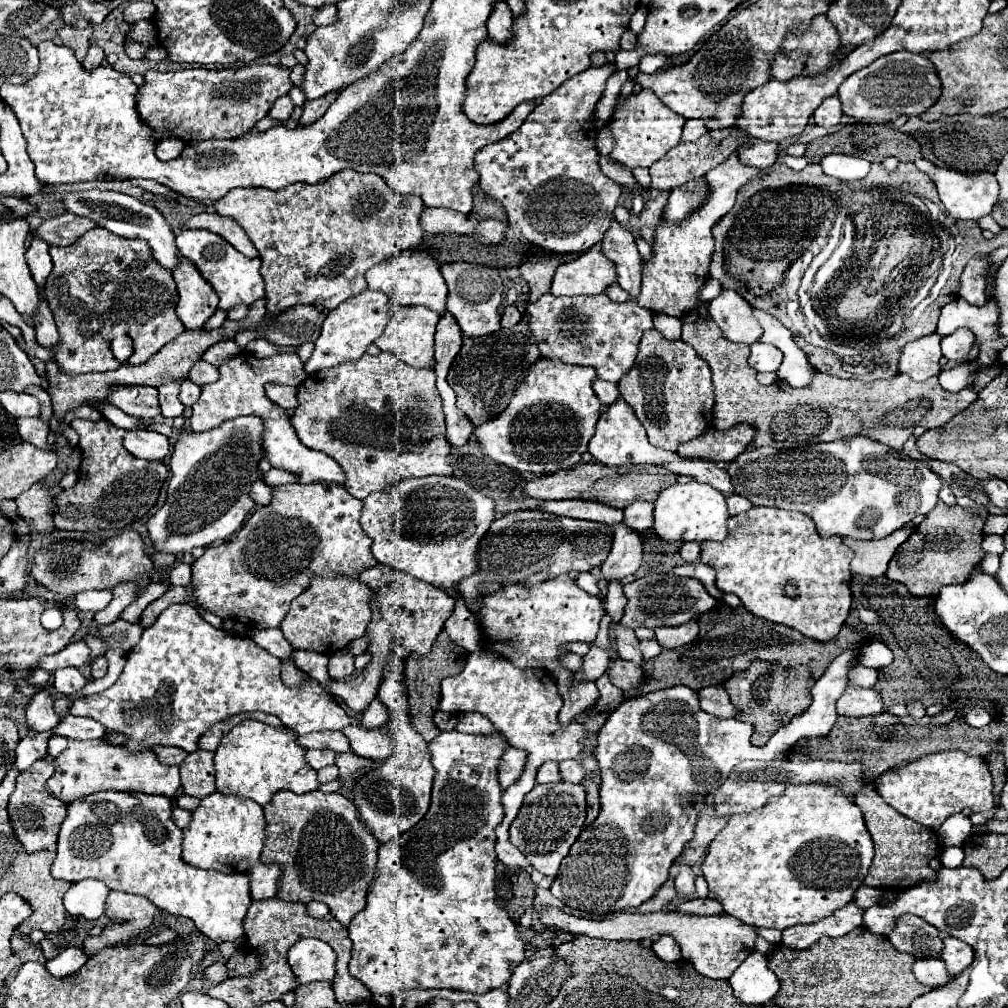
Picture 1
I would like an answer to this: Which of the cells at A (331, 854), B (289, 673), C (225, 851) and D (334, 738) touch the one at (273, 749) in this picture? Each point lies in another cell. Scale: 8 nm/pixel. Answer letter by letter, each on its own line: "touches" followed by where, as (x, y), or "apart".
A: touches (289, 790)
B: apart
C: touches (240, 797)
D: touches (299, 743)

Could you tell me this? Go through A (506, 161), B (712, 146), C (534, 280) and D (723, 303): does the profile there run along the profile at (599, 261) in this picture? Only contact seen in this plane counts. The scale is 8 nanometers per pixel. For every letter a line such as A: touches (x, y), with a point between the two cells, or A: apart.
A: touches (589, 249)
B: apart
C: touches (553, 276)
D: apart

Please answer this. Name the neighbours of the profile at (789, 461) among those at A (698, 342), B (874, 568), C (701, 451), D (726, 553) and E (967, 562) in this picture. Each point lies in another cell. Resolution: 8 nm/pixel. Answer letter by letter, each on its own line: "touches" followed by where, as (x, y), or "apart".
A: touches (828, 442)
B: touches (879, 537)
C: touches (737, 455)
D: touches (805, 514)
E: touches (932, 508)

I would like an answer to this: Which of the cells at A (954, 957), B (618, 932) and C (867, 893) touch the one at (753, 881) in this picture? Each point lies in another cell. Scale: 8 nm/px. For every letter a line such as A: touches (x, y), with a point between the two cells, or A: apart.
A: apart
B: touches (741, 919)
C: touches (856, 890)

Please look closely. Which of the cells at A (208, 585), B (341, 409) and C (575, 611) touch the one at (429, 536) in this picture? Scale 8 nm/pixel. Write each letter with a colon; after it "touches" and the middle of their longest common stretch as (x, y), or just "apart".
A: touches (366, 534)
B: touches (406, 478)
C: touches (480, 629)

